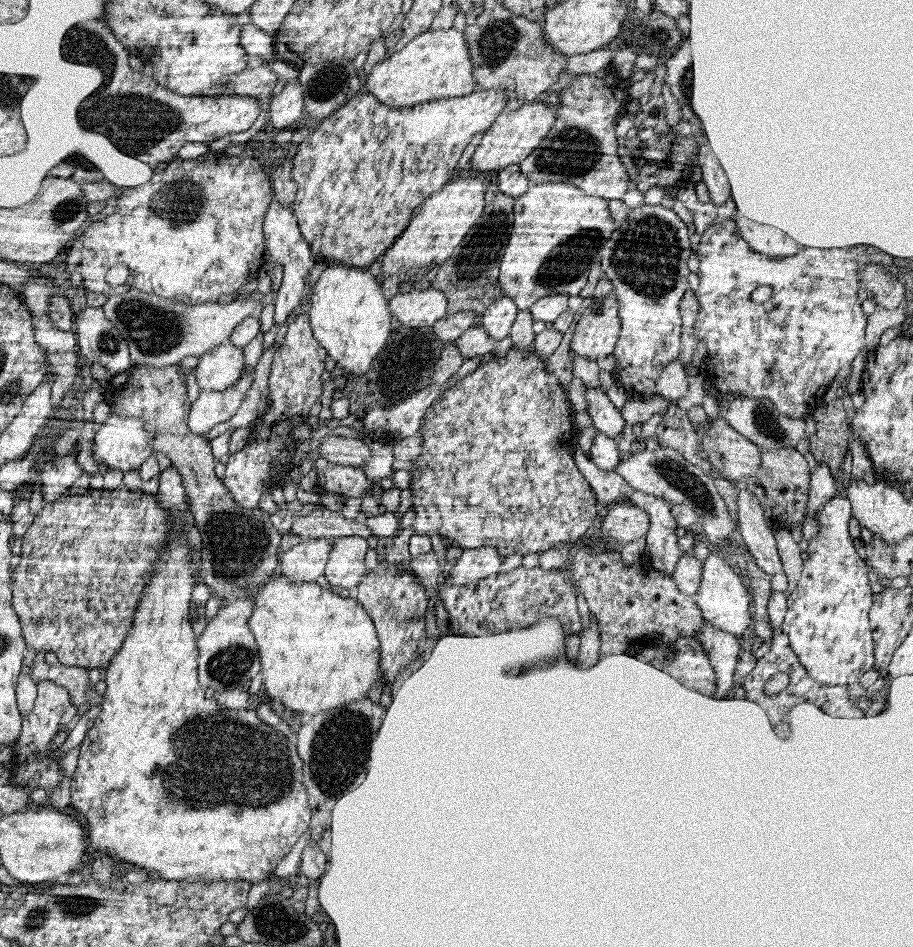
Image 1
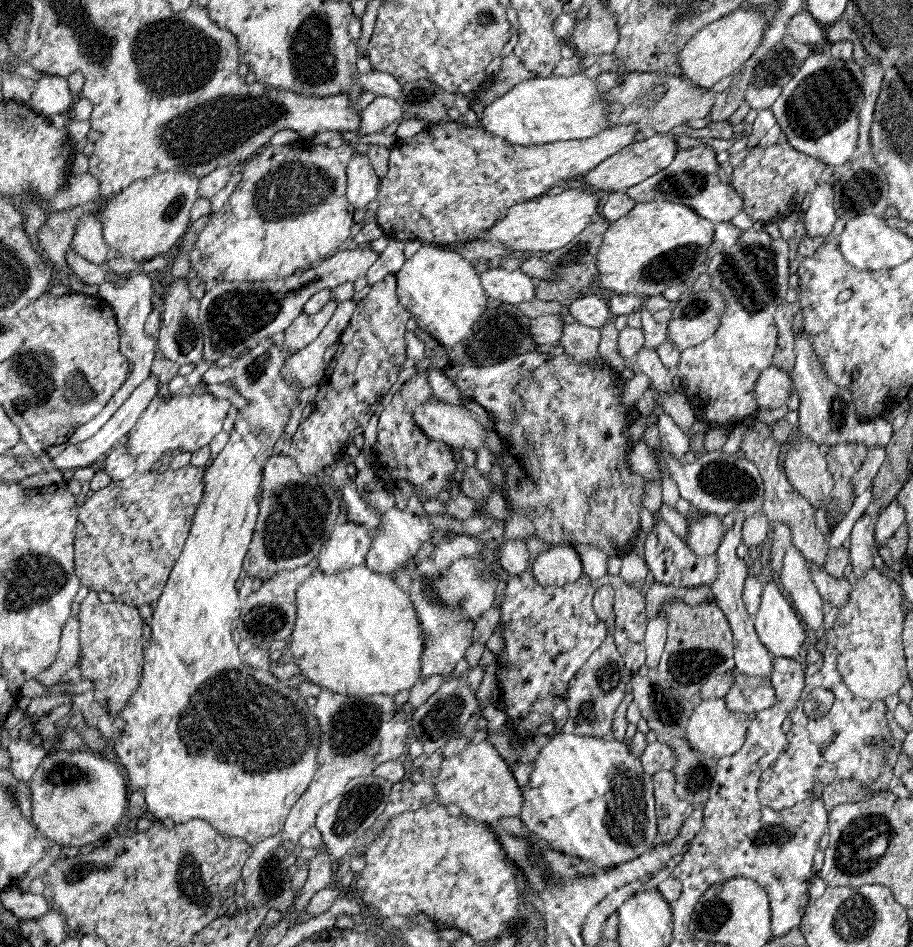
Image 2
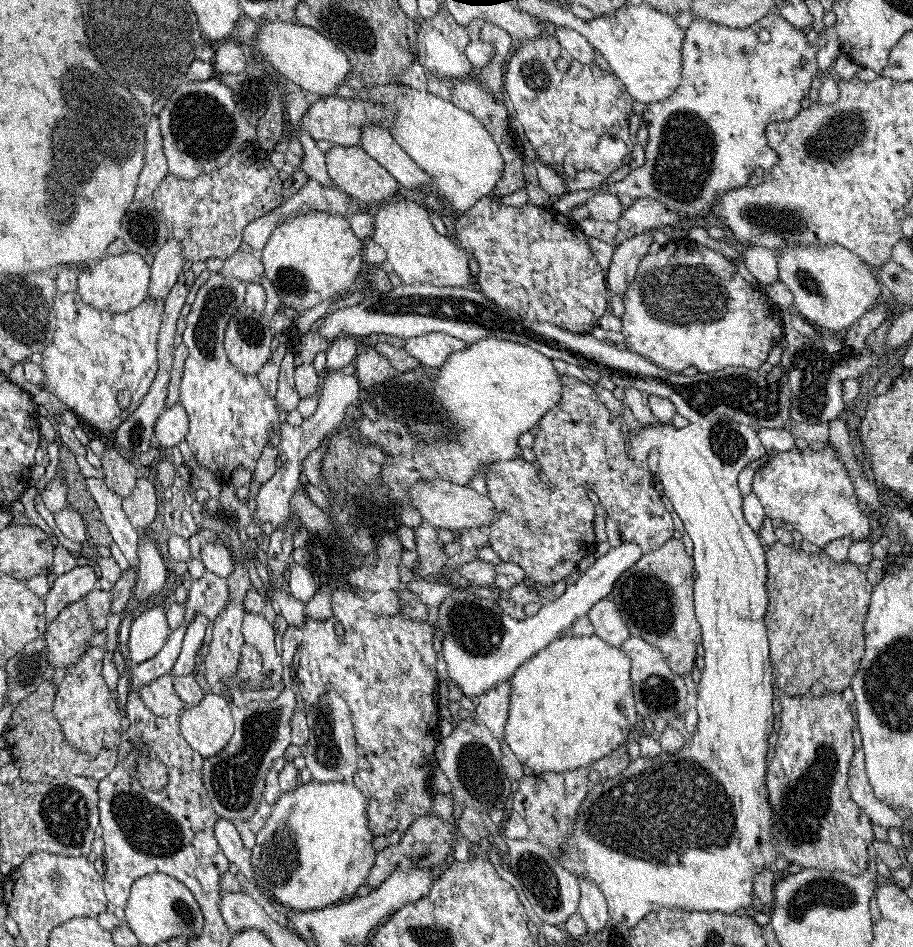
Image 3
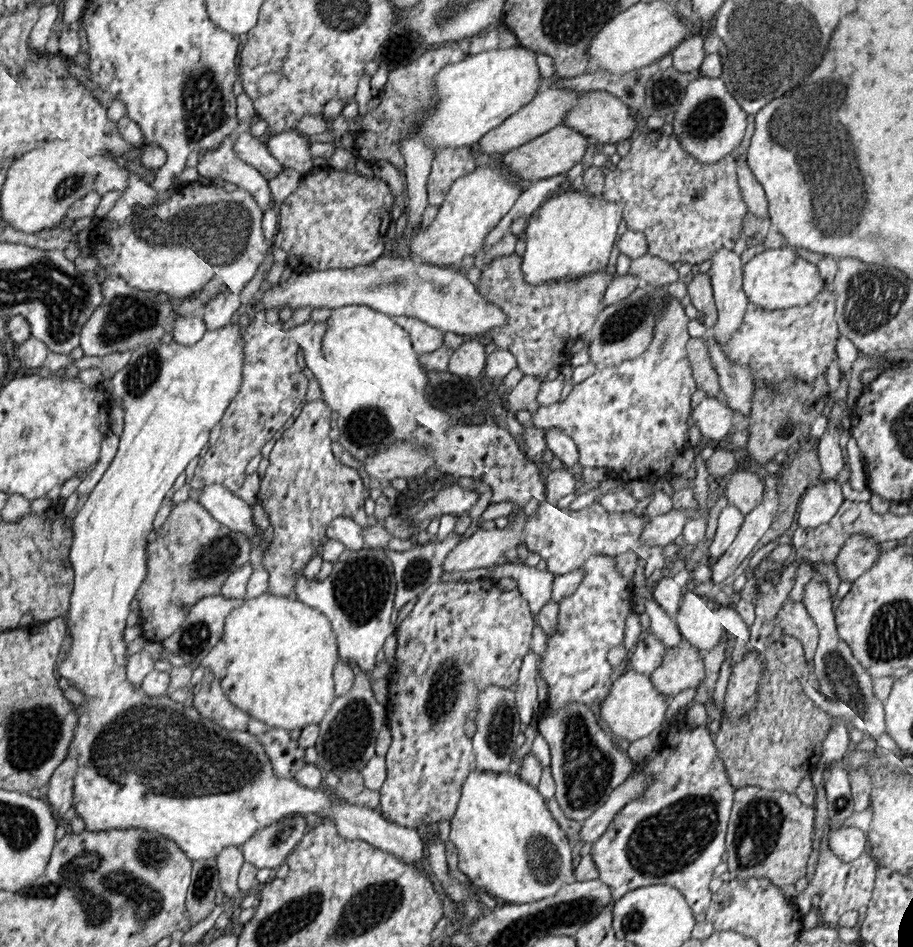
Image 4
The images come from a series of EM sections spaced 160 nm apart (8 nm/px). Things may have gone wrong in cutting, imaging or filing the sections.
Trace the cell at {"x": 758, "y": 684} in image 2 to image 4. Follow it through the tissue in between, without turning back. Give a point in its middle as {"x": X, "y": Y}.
{"x": 682, "y": 668}

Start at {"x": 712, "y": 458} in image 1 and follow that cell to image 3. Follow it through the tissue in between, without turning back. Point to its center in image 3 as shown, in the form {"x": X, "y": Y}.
{"x": 141, "y": 508}

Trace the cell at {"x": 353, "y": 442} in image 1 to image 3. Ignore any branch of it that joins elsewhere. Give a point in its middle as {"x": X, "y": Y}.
{"x": 446, "y": 505}

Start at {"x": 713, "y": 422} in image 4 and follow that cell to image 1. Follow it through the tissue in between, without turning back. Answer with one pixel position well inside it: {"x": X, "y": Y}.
{"x": 674, "y": 384}

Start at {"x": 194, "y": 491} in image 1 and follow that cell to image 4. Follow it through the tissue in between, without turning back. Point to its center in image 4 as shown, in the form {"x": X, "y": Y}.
{"x": 190, "y": 557}

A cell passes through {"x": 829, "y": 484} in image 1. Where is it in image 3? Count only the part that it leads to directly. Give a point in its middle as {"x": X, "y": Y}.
{"x": 81, "y": 581}

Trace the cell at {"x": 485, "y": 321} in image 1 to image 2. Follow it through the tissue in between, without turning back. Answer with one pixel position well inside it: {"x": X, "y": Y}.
{"x": 588, "y": 310}

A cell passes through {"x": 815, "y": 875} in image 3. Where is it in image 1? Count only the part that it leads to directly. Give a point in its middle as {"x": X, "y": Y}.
{"x": 38, "y": 845}

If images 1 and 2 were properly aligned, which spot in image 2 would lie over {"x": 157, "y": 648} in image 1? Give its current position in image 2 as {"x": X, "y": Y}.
{"x": 193, "y": 601}

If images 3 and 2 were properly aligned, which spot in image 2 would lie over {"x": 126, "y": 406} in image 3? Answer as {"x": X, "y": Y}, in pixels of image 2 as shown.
{"x": 856, "y": 364}

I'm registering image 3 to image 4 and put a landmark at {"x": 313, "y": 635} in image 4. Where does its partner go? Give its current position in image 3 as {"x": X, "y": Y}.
{"x": 519, "y": 674}

